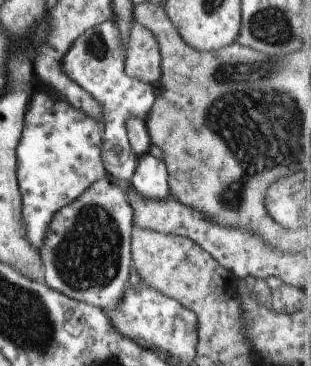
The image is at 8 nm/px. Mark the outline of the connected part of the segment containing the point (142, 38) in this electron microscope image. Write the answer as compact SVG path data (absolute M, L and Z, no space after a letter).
M133 21L126 49L125 72L131 78L158 83L161 76L160 44L144 25Z

